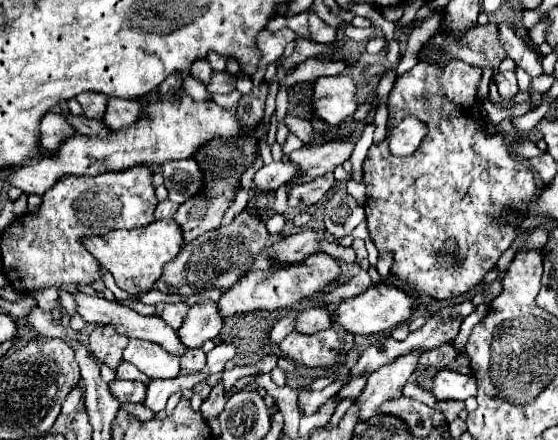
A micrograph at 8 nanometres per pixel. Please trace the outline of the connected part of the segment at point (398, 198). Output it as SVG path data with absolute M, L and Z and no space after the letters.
M427 45L423 49L423 59L397 77L387 101L387 131L413 115L425 123L427 135L421 141L421 147L409 157L395 157L389 151L389 135L381 143L371 145L367 159L363 161L363 181L367 187L365 213L369 219L369 235L377 251L393 255L391 275L395 281L417 293L431 295L437 301L447 301L475 289L497 265L501 253L517 237L523 221L521 213L515 209L511 219L497 211L507 211L509 203L515 201L529 201L537 195L537 185L533 171L511 153L503 133L487 133L487 121L481 117L481 101L477 95L483 71L469 63L459 63L459 59L441 65L429 55L443 57L443 51L437 45Z

